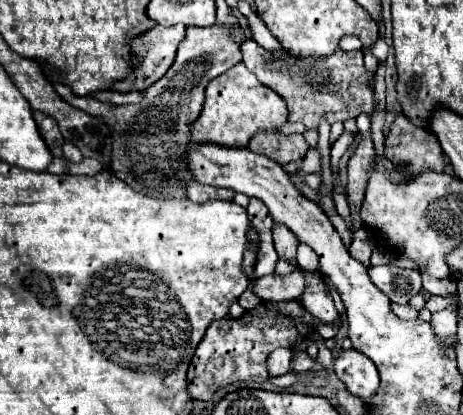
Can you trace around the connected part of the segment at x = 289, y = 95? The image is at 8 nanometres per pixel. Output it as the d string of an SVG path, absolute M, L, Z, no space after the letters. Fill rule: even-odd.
M246 40L240 48L246 68L252 70L264 86L272 88L284 98L288 104L290 122L302 122L306 128L318 128L320 116L326 116L326 120L332 124L336 120L344 122L350 116L356 118L360 112L370 114L374 108L372 92L368 88L374 76L364 68L362 52L334 52L322 60L296 60L286 52L268 52L254 40Z

